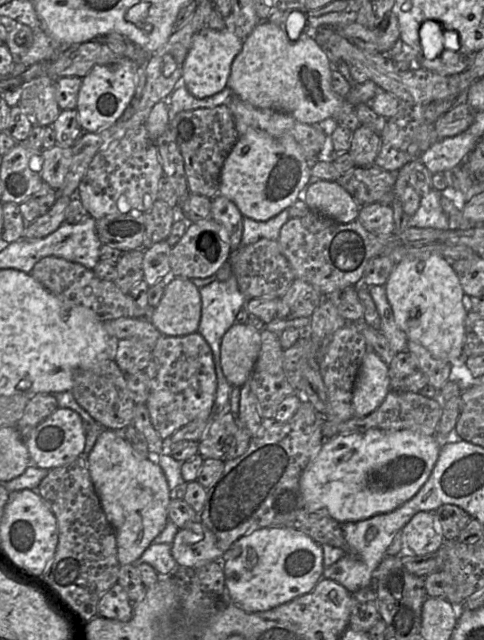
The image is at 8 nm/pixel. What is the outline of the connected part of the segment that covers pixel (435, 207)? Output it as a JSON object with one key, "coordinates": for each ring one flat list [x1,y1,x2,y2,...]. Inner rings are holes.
{"coordinates":[[435,189,422,196,418,210,409,218,409,227,448,230,449,221,442,209,441,197,442,192]]}

